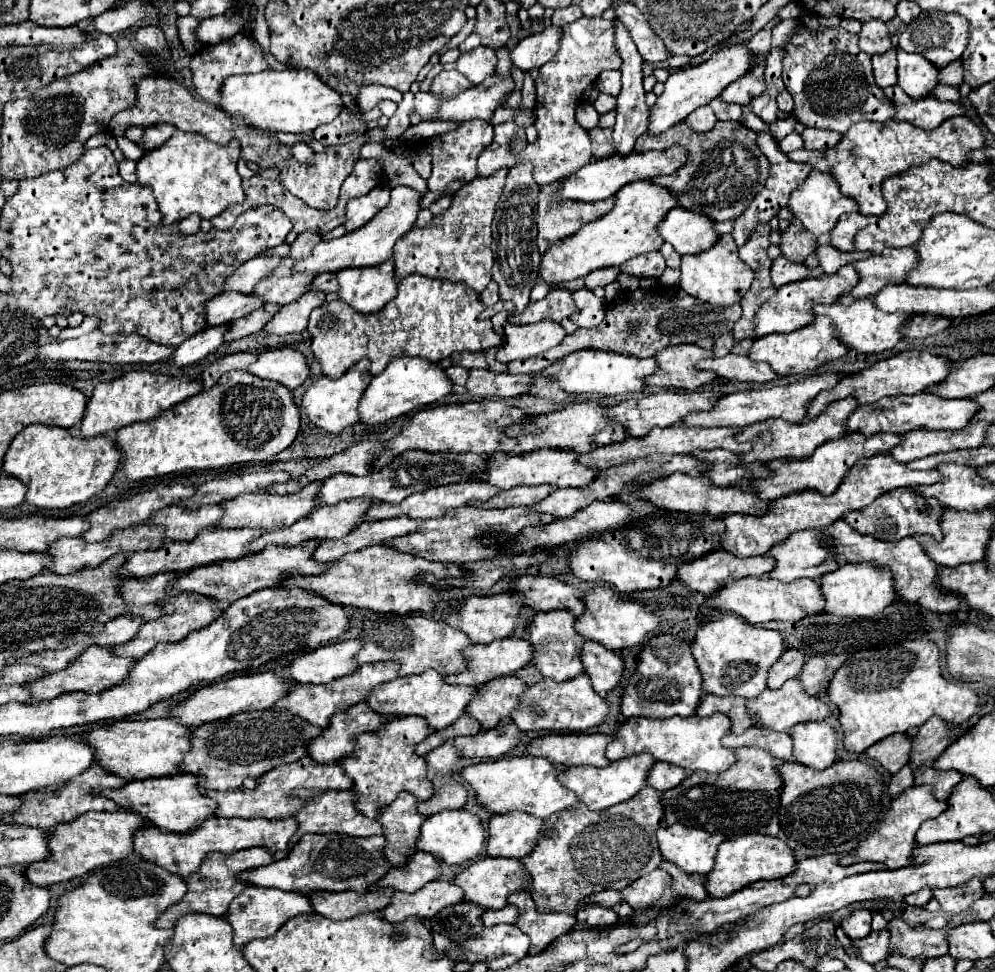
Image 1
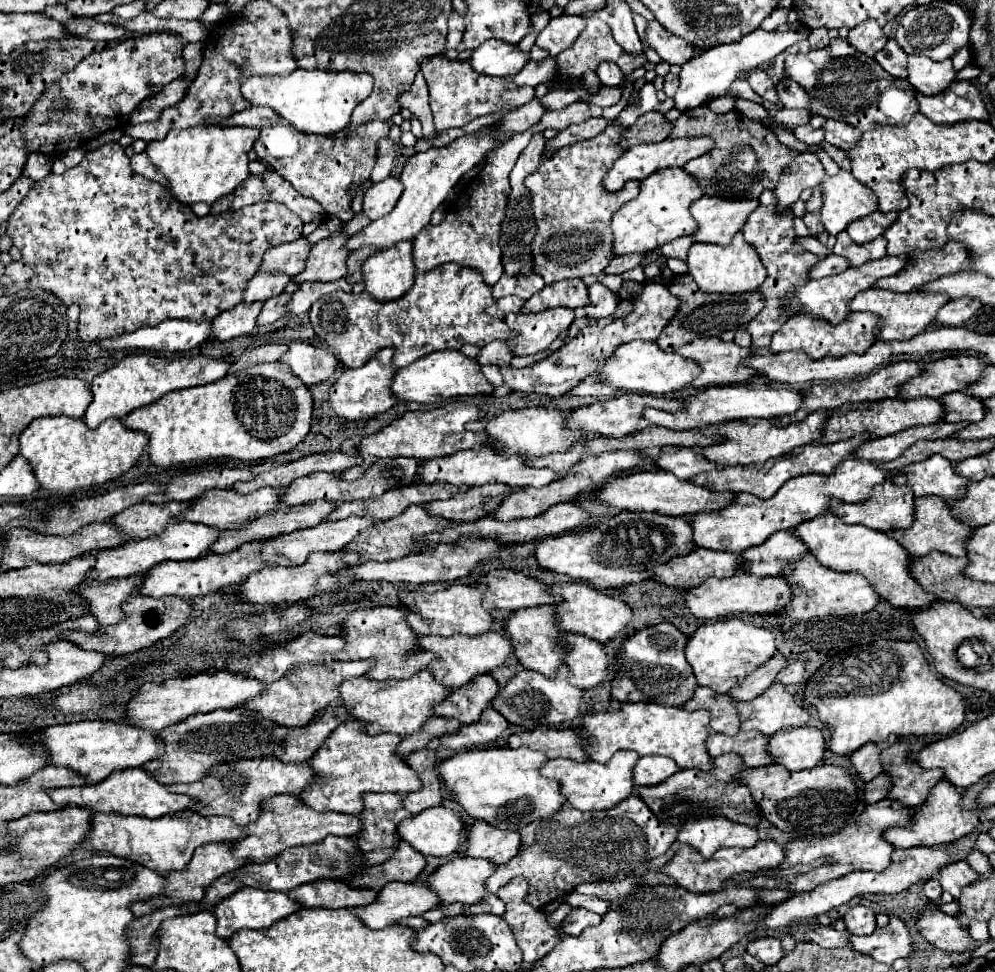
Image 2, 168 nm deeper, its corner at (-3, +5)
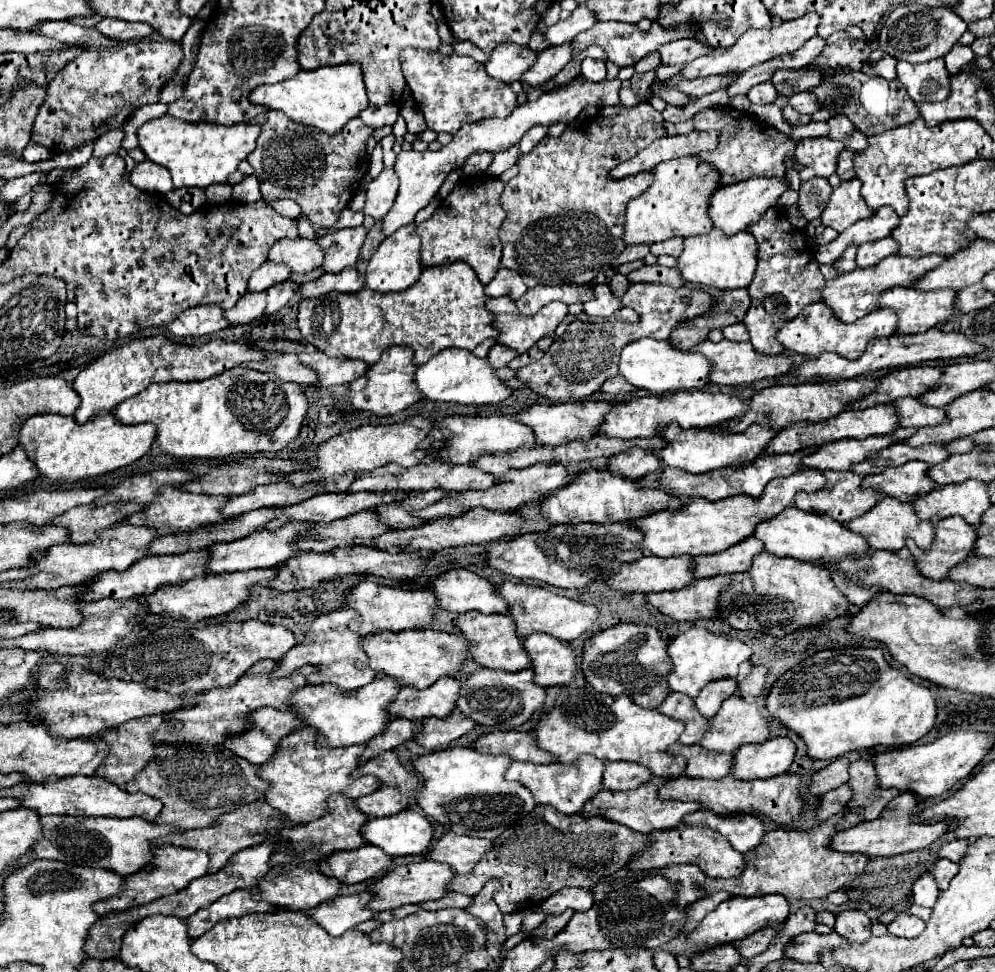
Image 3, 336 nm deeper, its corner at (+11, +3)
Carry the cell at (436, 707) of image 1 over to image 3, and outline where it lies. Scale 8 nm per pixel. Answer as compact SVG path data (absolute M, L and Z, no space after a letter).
M385 675L355 691L341 691L333 685L305 685L291 695L289 705L307 725L321 731L319 743L327 747L347 747L367 743L369 739L381 735L381 731L391 721L387 707L389 703L393 703L401 687L403 683L397 683L397 679L389 679Z

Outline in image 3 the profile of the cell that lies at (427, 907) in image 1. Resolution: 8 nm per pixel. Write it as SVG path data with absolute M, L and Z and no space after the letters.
M361 891L361 893L347 895L347 897L335 897L329 903L321 903L313 907L313 911L309 913L317 919L321 927L325 927L329 935L339 937L345 931L355 929L355 925L369 921L379 913L379 911L367 909L371 899L373 899L373 893Z

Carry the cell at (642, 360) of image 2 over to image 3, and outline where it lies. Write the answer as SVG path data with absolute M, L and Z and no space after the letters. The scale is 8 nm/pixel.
M651 337L625 345L619 359L619 377L623 377L633 387L649 391L653 395L673 393L679 389L701 389L709 383L709 371L711 363L703 355L677 351L667 341L657 341Z

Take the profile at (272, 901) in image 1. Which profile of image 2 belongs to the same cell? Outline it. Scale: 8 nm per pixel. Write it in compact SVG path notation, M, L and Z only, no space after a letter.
M245 887L245 889L239 889L237 893L233 893L231 897L227 897L223 903L219 903L213 909L213 915L217 917L217 937L227 939L239 929L267 929L275 921L279 921L295 911L299 911L299 905L295 905L295 901L291 901L287 897L287 893Z

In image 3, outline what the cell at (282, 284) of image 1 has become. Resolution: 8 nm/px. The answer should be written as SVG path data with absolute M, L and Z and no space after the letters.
M353 227L341 229L333 235L319 237L317 243L319 247L323 247L325 253L325 259L319 265L319 269L323 273L337 273L347 267L353 267L359 257L359 249L365 241L365 235L367 235L365 227Z

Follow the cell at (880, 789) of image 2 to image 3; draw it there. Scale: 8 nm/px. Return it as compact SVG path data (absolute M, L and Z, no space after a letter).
M843 785L843 787L839 787L839 789L829 791L827 795L823 795L821 809L819 809L817 817L819 817L819 819L829 819L831 815L835 815L835 813L839 813L839 811L845 811L851 797L853 797L853 793L851 793L851 787L849 787L849 785Z

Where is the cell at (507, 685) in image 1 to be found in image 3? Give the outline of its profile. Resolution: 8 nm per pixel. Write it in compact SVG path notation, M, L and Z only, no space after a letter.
M441 677L437 683L423 691L403 687L397 699L389 705L389 713L411 721L421 721L429 717L445 719L445 715L453 713L459 691L461 683L453 677Z

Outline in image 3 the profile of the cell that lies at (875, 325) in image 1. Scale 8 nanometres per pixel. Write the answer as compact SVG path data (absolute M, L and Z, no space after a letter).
M895 287L893 291L885 291L885 295L881 295L877 309L893 309L897 313L897 331L895 333L913 335L913 333L923 333L939 323L945 323L951 315L953 299L955 299L953 289L939 289L939 291L923 293L923 291L913 291L907 287Z

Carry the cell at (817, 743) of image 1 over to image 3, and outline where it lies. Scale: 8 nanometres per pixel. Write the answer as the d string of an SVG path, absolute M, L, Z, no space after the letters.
M789 737L767 739L759 745L741 745L735 751L733 777L753 781L787 773L795 759L795 751L797 747Z

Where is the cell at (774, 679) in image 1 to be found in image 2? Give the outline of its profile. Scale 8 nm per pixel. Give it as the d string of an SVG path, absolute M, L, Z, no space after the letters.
M783 655L771 657L771 661L763 663L759 669L749 673L739 685L729 689L727 695L733 701L751 701L753 697L759 697L759 693L763 693L769 685L775 683L775 675L779 673L779 669L783 669L785 663L787 663L787 659Z

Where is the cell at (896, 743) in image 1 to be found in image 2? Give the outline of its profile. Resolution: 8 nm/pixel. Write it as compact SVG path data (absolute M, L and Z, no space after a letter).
M867 743L851 755L851 765L855 773L861 777L861 781L871 781L883 771L879 765L879 753L881 753L879 745Z

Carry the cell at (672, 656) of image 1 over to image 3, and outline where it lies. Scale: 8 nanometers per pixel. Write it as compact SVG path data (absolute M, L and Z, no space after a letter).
M621 623L599 631L585 641L581 669L595 691L611 697L627 695L631 701L645 709L657 709L669 695L667 677L673 669L673 663L669 661L667 643L655 627Z

